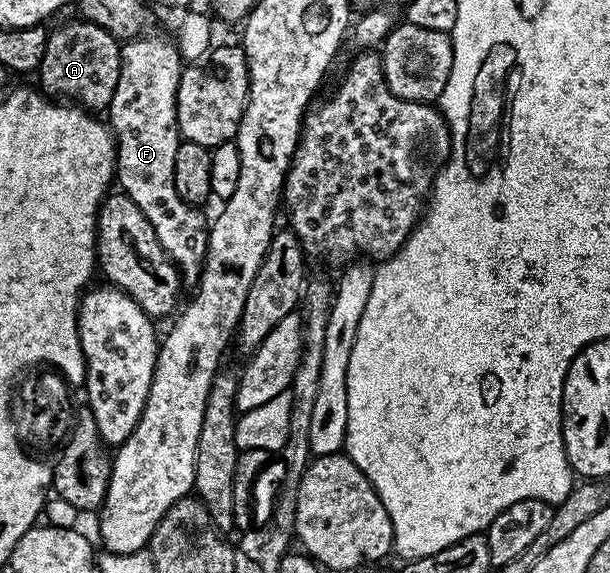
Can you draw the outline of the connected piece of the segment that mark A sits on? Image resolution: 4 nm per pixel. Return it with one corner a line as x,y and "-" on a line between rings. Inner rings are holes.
75,21
64,23
57,31
53,30
46,41
46,53
42,57
42,65
38,72
38,87
43,94
55,97
60,101
71,101
83,105
93,113
107,112
110,101
114,97
114,89
118,89
118,73
120,72
121,40
116,39
97,23

